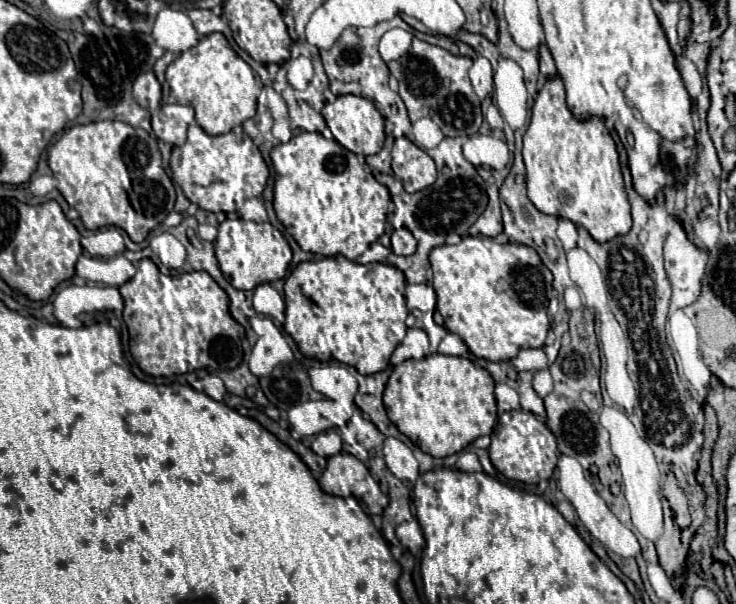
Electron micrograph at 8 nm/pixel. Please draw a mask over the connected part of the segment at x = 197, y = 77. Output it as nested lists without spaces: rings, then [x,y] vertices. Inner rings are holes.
[[[211,33],[195,47],[183,51],[167,67],[167,83],[177,103],[195,109],[195,121],[209,135],[229,133],[233,127],[251,119],[262,89],[253,69],[235,53],[223,33]]]

